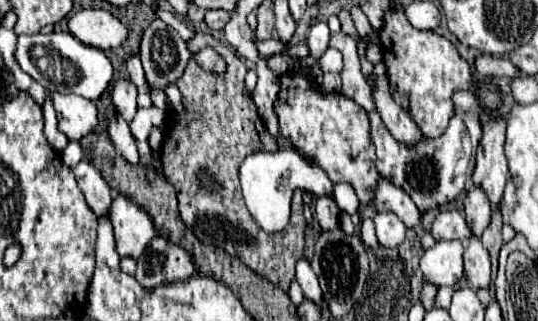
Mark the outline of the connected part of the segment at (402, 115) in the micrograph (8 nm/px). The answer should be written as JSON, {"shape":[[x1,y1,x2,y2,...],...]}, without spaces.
{"shape":[[384,62,374,66,374,80,376,80,376,90,372,94,374,94,376,106,378,106,378,114,382,116,384,124,392,132,392,136,396,140,400,140,400,144,416,144,416,140,422,140,424,134,420,132,420,128,414,124,410,114,404,112,392,98]]}

